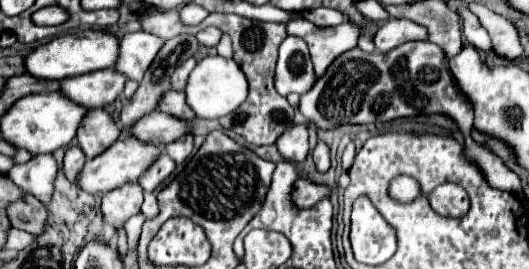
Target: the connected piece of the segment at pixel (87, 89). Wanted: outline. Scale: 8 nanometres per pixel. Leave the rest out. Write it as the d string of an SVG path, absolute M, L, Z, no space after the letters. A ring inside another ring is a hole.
M101 69L77 77L69 77L61 83L61 91L75 99L77 103L85 103L85 107L97 109L111 105L117 97L121 97L125 89L127 77L113 69Z

